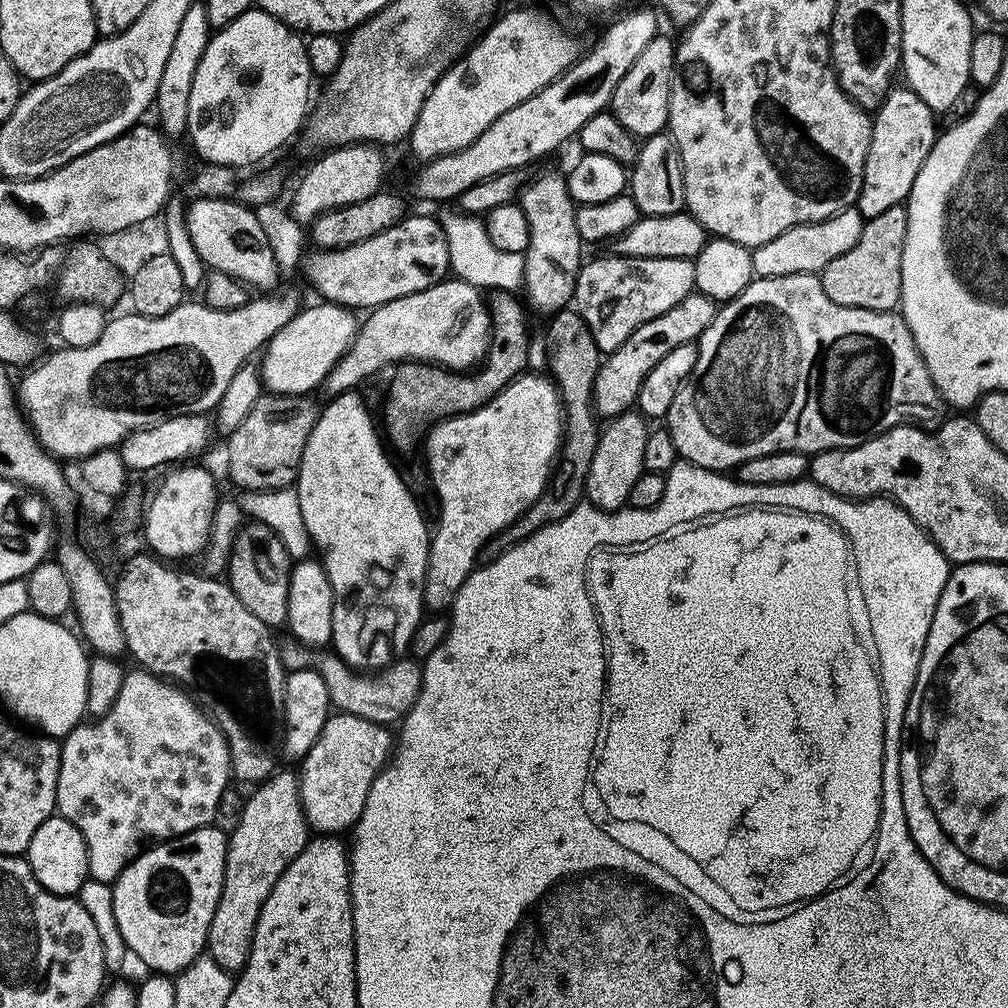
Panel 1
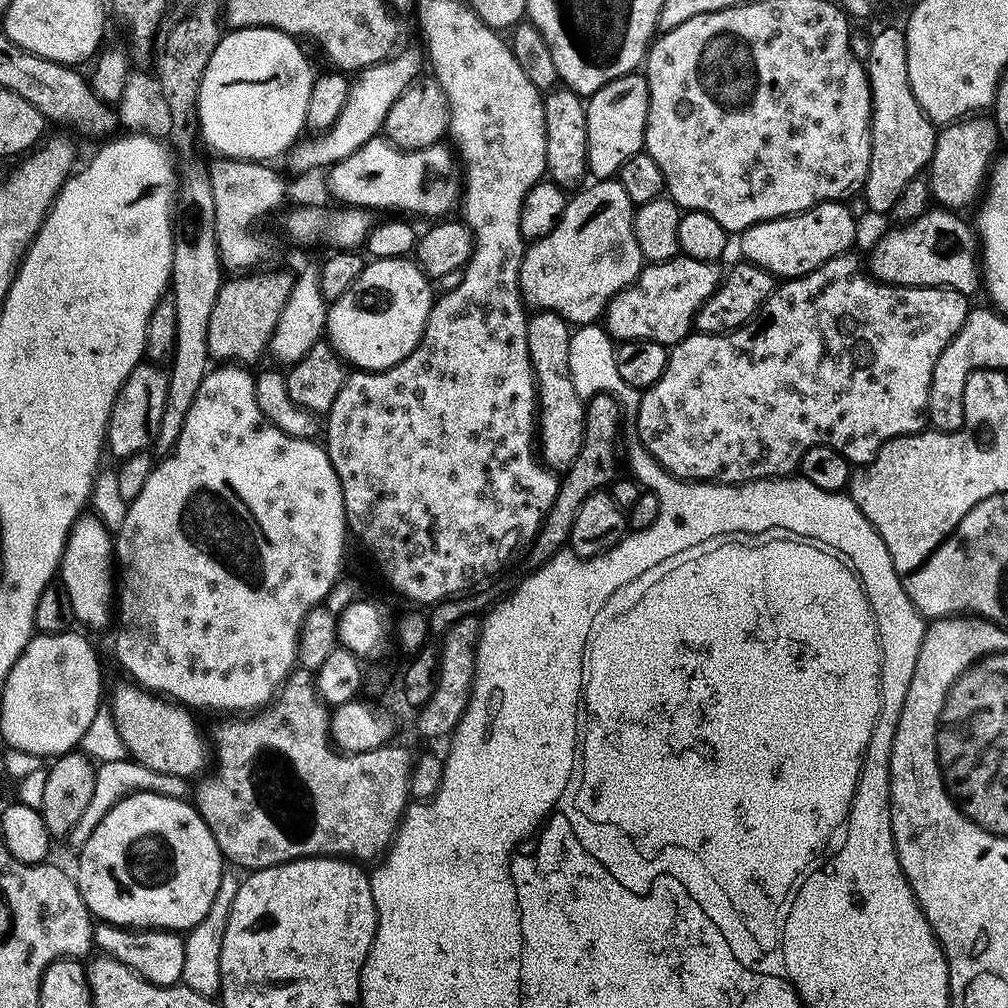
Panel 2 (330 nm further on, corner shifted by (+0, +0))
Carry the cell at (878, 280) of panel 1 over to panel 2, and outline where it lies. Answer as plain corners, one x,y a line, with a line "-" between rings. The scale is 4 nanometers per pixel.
932,206
929,207
928,213
926,213
925,216
919,216
914,222
892,226
892,229
873,246
872,253
866,256
866,267
869,273
875,276
877,280
881,280
884,284
897,284
898,286
910,286
911,288
953,288
966,297
975,297
975,292
977,291
979,293
982,288
982,261
978,255
978,237
974,231
973,225
969,223
969,221
967,224
960,216
963,215
957,214
955,211
945,207

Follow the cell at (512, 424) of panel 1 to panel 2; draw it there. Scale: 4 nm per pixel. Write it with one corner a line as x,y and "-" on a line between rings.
536,310
528,317
528,329
526,330
526,342
530,346
530,358
532,359
532,373
536,376
538,389
538,440
544,443
542,451
543,463
553,470
566,470
578,458
578,450
584,441
584,422
586,419
586,404
574,390
574,382
570,374
570,338
573,329
564,317
557,312
545,312

